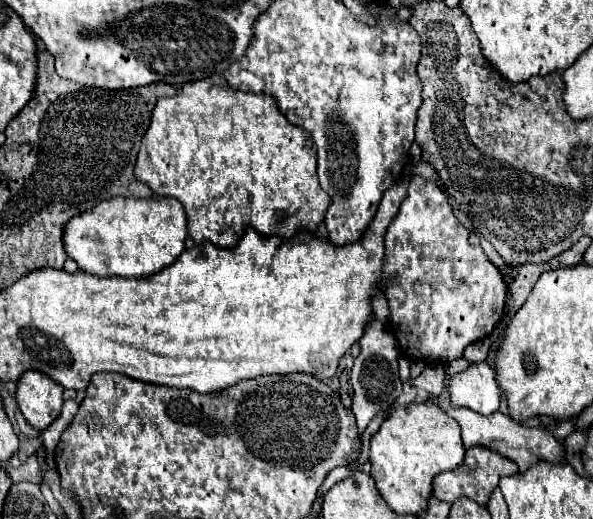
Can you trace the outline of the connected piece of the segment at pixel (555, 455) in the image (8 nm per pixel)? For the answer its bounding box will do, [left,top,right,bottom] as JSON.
[427,386,565,472]

